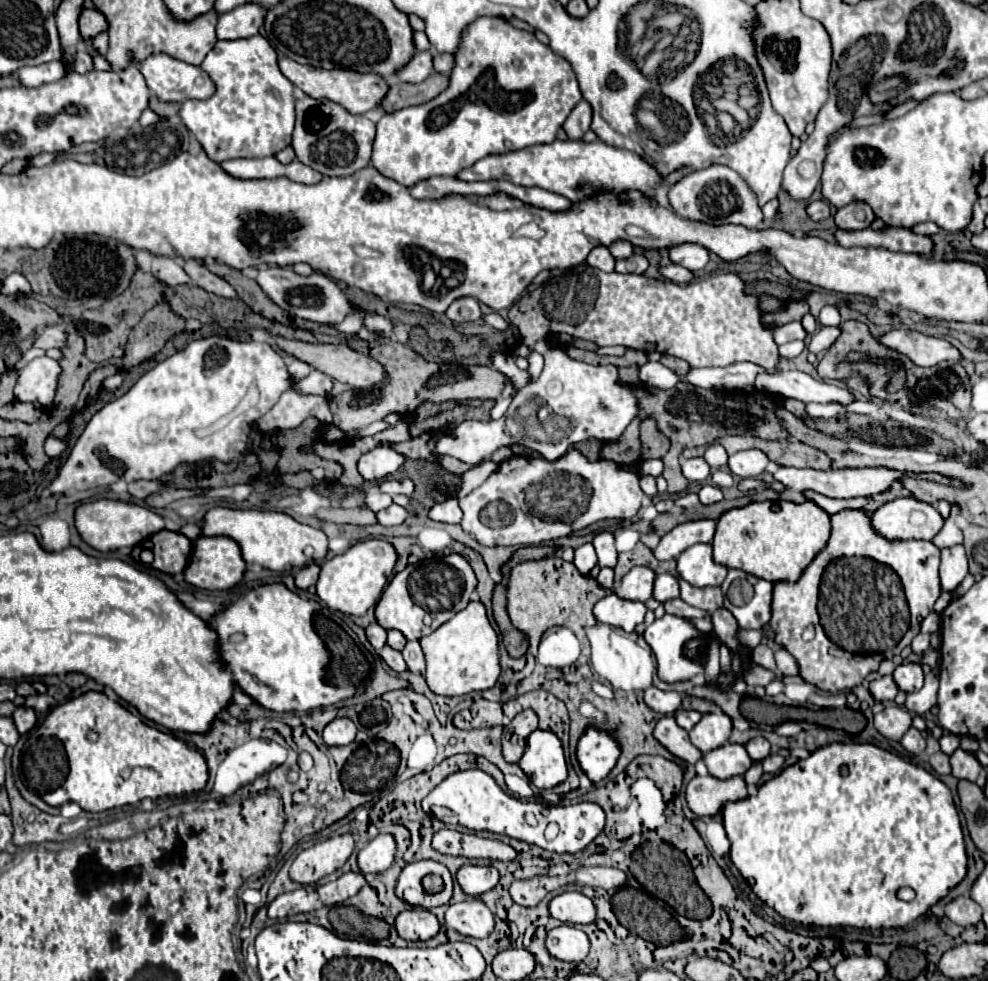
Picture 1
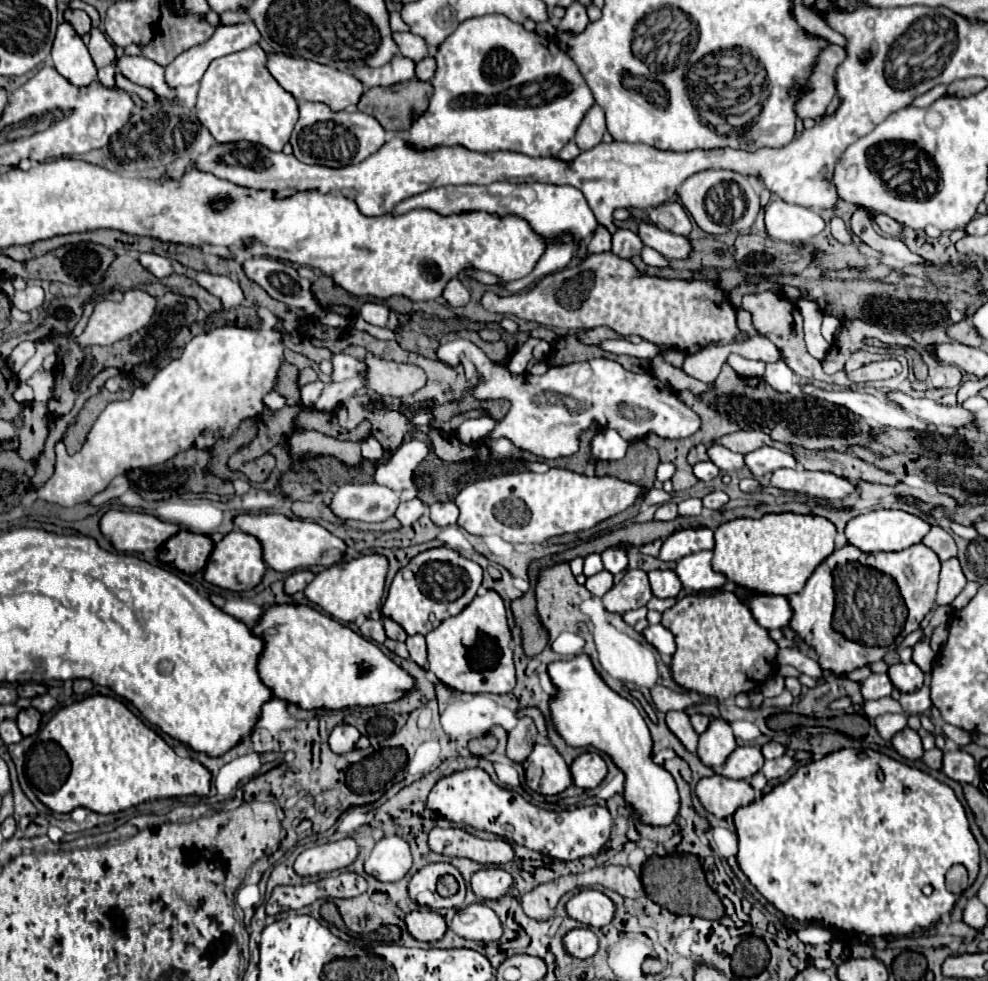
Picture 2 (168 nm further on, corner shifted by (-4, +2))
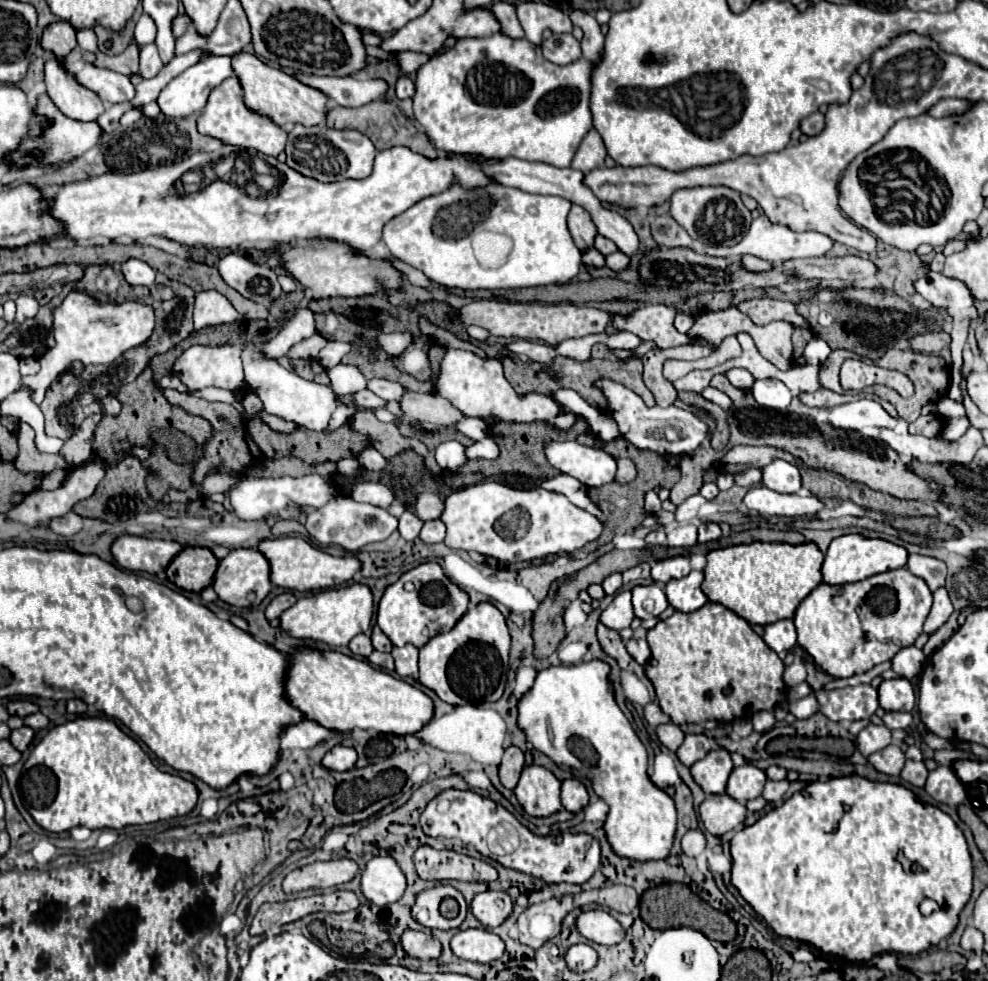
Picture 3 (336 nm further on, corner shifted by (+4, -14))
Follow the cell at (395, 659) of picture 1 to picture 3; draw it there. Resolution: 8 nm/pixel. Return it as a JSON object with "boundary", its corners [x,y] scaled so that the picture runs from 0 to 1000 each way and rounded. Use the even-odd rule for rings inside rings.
{"boundary":[[[378,665],[378,667],[373,669],[373,675],[376,675],[376,677],[380,677],[380,679],[390,681],[390,683],[394,683],[394,685],[398,685],[398,683],[400,683],[400,677],[398,677],[396,667],[390,667],[390,665]]]}

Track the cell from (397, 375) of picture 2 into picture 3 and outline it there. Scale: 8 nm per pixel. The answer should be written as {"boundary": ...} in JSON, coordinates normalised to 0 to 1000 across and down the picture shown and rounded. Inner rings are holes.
{"boundary":[[[410,400],[404,408],[404,414],[414,428],[422,428],[432,434],[459,434],[467,428],[467,420],[461,418],[456,410],[446,406],[442,400]]]}

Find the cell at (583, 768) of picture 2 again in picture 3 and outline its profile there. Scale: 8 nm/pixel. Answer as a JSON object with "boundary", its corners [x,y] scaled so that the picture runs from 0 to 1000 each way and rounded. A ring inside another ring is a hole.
{"boundary":[[[582,793],[570,795],[570,799],[568,799],[568,818],[570,818],[572,826],[576,826],[576,828],[586,828],[588,824],[592,824],[594,818],[596,818],[596,807],[594,807],[592,799],[588,799]]]}

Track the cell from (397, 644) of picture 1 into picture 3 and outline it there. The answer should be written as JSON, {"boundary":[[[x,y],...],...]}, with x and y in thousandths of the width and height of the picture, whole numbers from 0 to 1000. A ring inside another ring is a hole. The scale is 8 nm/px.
{"boundary":[[[382,638],[378,640],[378,648],[376,648],[376,652],[378,652],[378,661],[384,663],[384,665],[396,665],[396,663],[398,663],[396,652],[394,652]]]}

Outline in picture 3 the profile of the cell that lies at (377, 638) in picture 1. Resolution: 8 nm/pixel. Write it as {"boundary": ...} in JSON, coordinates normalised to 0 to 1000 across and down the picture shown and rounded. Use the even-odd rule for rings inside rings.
{"boundary":[[[361,646],[355,654],[353,654],[353,661],[357,667],[361,669],[367,669],[367,671],[373,671],[376,665],[378,665],[378,656],[376,656],[376,650],[371,646]]]}

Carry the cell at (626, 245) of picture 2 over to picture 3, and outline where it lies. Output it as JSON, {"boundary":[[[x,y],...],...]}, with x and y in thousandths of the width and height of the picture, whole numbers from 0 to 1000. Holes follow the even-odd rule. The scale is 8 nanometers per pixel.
{"boundary":[[[604,241],[604,245],[602,245],[602,255],[606,255],[610,261],[616,261],[616,259],[624,257],[624,251],[622,251],[616,243],[612,243],[612,241]]]}

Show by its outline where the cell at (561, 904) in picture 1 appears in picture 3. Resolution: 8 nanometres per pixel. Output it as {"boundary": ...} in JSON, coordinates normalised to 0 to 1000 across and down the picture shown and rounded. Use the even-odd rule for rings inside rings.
{"boundary":[[[610,928],[590,930],[584,934],[582,942],[584,942],[584,948],[588,954],[592,954],[598,960],[612,962],[612,964],[624,962],[633,954],[631,944],[618,932],[614,932]]]}

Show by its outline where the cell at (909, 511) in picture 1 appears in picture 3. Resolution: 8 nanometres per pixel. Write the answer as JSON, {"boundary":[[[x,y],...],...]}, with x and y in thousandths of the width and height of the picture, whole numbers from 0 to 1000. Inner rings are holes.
{"boundary":[[[855,544],[841,552],[839,561],[835,563],[833,573],[833,593],[837,595],[857,595],[857,593],[869,593],[884,585],[900,583],[914,579],[918,575],[918,561],[910,555],[904,555],[894,548],[876,548],[871,544]]]}

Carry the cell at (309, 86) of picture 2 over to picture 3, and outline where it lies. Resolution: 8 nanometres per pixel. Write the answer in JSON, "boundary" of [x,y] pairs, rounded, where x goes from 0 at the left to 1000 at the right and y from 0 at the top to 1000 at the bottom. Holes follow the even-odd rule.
{"boundary":[[[242,53],[240,57],[236,57],[236,71],[244,82],[248,94],[248,106],[252,106],[252,110],[256,110],[258,114],[272,118],[276,124],[284,128],[290,124],[307,128],[321,128],[329,124],[333,108],[331,108],[331,98],[325,92],[303,84],[301,80],[288,75],[282,69],[266,65],[258,55],[250,53]]]}

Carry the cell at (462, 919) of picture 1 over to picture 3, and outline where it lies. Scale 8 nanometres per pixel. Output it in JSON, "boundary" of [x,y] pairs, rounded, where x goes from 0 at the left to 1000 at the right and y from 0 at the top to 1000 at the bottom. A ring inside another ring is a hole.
{"boundary":[[[475,946],[475,948],[465,948],[456,956],[456,968],[469,979],[493,983],[509,975],[511,962],[503,952],[491,946]]]}

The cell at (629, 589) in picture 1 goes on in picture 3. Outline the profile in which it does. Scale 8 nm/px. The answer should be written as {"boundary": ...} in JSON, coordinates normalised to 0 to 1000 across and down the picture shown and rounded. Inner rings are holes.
{"boundary":[[[637,601],[627,603],[620,610],[620,614],[608,624],[608,634],[620,642],[631,642],[631,640],[639,638],[641,630],[643,630],[643,624],[641,624],[641,614],[639,614]]]}

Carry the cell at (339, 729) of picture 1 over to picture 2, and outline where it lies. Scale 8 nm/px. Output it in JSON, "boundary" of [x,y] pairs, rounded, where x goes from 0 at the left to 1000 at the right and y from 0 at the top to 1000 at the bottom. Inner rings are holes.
{"boundary":[[[343,738],[337,742],[335,750],[333,750],[333,760],[337,767],[341,769],[351,769],[359,762],[361,754],[363,754],[363,744],[353,740],[353,738]]]}

